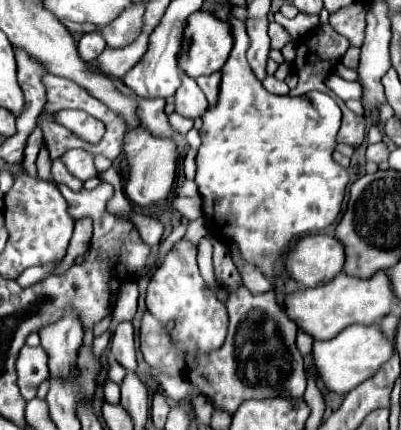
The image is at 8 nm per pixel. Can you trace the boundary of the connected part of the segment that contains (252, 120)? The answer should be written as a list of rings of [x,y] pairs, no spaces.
[[[229,17],[229,23],[233,27],[235,45],[221,69],[223,77],[219,85],[219,99],[203,115],[203,127],[199,131],[203,143],[195,157],[195,183],[203,199],[203,219],[209,235],[225,243],[235,243],[241,259],[261,269],[261,273],[275,285],[275,263],[281,259],[291,241],[323,231],[341,213],[349,173],[331,157],[337,145],[341,109],[333,97],[321,91],[311,91],[303,97],[279,97],[269,93],[247,63],[245,53],[249,37],[245,35],[245,23],[235,17]]]

